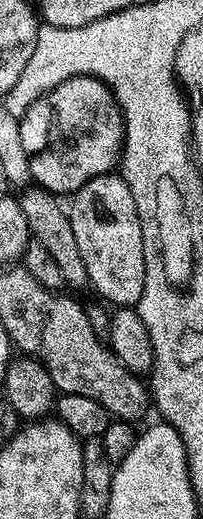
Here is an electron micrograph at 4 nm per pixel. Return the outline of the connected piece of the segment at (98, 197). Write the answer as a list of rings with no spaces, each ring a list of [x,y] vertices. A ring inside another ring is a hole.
[[[120,173],[99,175],[75,191],[70,202],[72,208],[69,206],[66,212],[83,264],[86,265],[91,290],[96,290],[105,299],[101,300],[113,308],[135,308],[146,285],[146,257],[138,205],[134,205],[130,185],[126,185]]]

